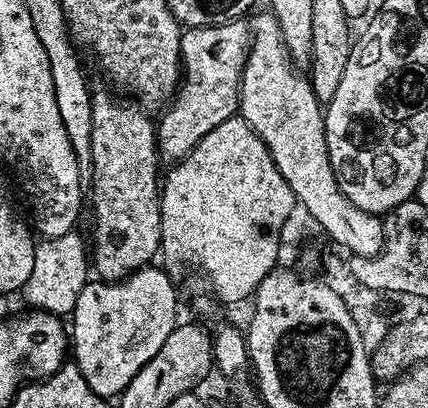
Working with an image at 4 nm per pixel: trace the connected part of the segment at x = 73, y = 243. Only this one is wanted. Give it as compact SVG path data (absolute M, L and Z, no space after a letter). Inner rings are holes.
M71 231L59 237L47 237L39 240L34 246L34 262L32 275L28 275L28 283L20 291L26 296L27 306L44 313L59 315L73 314L76 299L80 299L80 291L88 280L88 245L82 242L78 231Z

